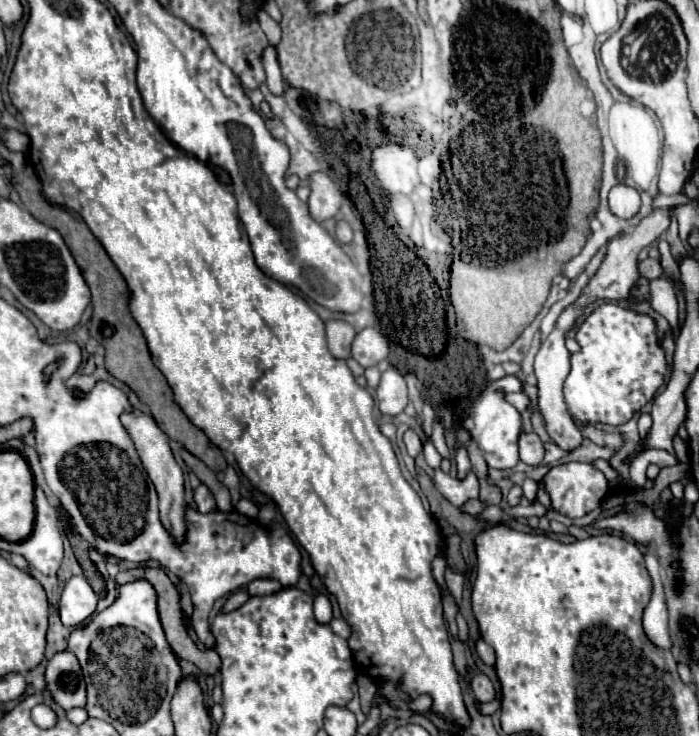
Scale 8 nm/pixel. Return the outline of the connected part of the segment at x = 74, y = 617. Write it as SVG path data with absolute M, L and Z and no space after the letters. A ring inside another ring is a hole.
M73 576L67 580L61 600L59 600L59 614L63 626L79 626L83 624L97 606L97 596L93 588L87 584L85 576Z

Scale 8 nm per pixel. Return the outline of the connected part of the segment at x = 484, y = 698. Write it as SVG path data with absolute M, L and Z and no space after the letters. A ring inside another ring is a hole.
M475 674L471 680L471 688L476 699L480 702L486 703L495 698L493 684L491 684L491 680L485 674Z

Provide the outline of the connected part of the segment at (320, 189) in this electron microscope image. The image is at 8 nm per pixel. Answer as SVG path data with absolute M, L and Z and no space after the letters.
M313 174L311 176L311 196L309 196L309 210L311 216L319 222L333 218L341 208L341 190L327 174Z

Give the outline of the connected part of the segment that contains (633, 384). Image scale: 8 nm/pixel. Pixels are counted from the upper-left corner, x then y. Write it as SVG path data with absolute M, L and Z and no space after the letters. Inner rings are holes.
M603 304L599 308L593 310L593 314L577 328L577 342L581 344L581 352L573 354L571 356L571 372L565 380L565 402L569 406L569 412L573 416L575 422L605 422L605 424L625 424L629 418L633 418L635 412L639 412L657 392L657 388L663 384L663 376L667 372L667 362L665 362L665 354L661 350L661 346L657 344L657 334L655 334L655 322L653 318L649 316L643 316L643 314L637 314L637 312L631 312L631 310L623 310L621 306L615 306L615 304Z

